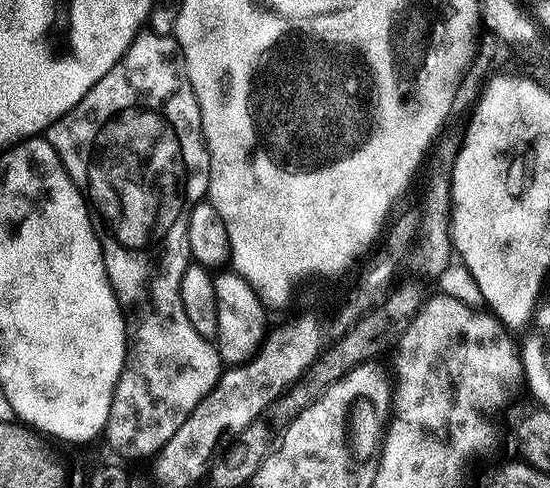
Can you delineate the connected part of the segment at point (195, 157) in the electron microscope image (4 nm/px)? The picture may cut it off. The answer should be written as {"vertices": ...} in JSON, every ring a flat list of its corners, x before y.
{"vertices":[[150,30,140,31,134,42,125,50,125,54,57,122,53,122,47,127,45,138,57,150,69,178,78,188,83,189,83,197,87,199,87,207,91,210,91,219,95,221,95,233,99,235,99,241,103,247,103,261,107,277,111,279,111,289,115,291,115,296,119,299,119,306,125,313,127,322,127,357,121,370,121,378,115,387,113,402,109,410,107,427,105,429,105,441,119,456,128,456,131,460,139,460,142,456,147,458,154,457,155,453,161,451,165,442,177,434,181,422,193,414,193,410,213,390,213,386,219,380,221,375,221,361,219,358,219,349,208,337,197,334,193,330,193,322,185,318,185,306,181,306,181,274,185,274,187,265,191,260,191,251,187,241,187,231,189,230,189,214,193,206,197,206,206,197,207,187,209,186,209,154,207,153,207,143,203,141,203,127,201,126,201,110,197,98,193,94,190,82,187,81,186,71,180,64,181,53,175,43,174,35,162,36]]}

